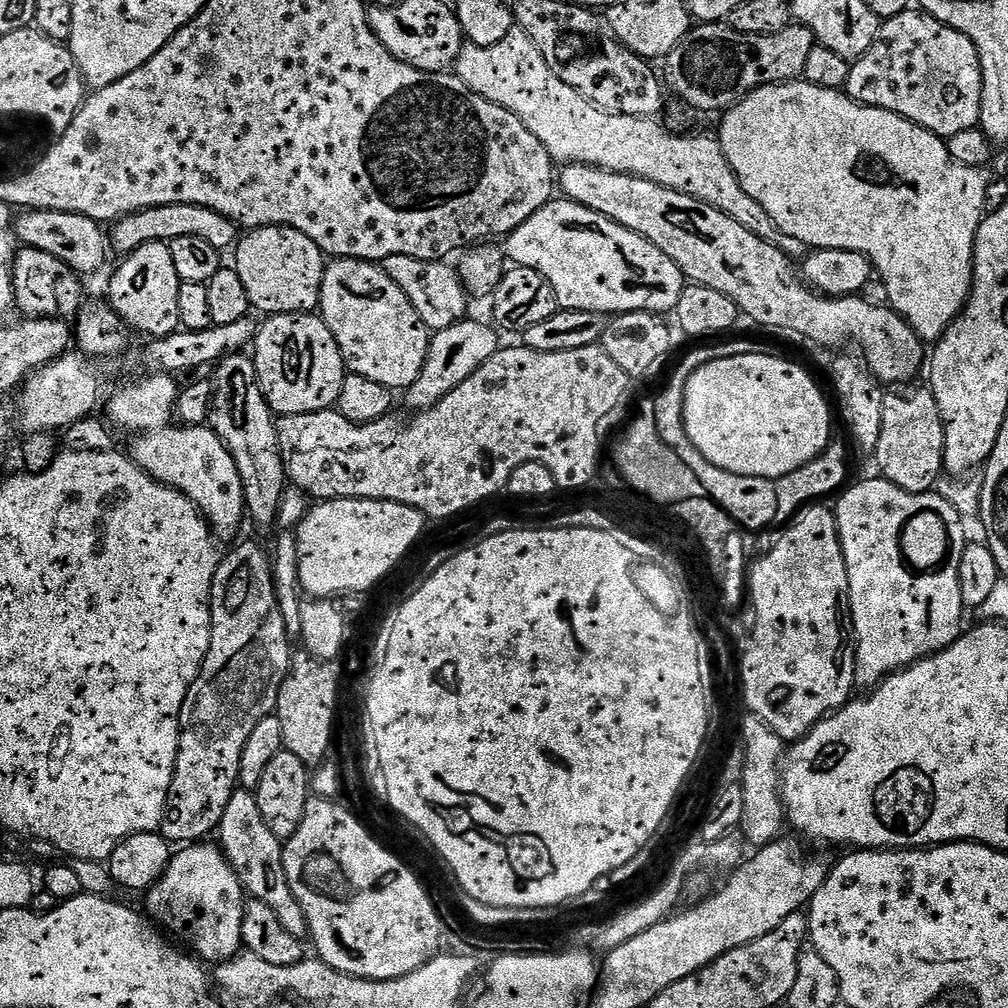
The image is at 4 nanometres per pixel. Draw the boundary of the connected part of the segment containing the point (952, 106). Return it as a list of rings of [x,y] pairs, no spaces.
[[[909,10],[897,16],[892,16],[889,20],[885,20],[881,23],[880,33],[874,42],[874,46],[870,46],[870,50],[867,54],[860,57],[859,60],[852,64],[846,91],[851,100],[857,100],[860,104],[865,104],[871,108],[890,110],[894,114],[906,118],[909,124],[917,124],[926,130],[930,130],[937,138],[947,138],[958,134],[962,130],[970,130],[979,125],[979,106],[982,103],[982,70],[980,69],[978,50],[974,46],[974,42],[970,42],[970,38],[966,34],[962,34],[958,30],[954,30],[942,22],[938,22],[938,18],[934,18],[929,12],[923,10]]]

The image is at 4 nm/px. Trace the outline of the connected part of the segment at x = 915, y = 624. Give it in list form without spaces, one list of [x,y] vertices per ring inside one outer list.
[[[883,478],[876,480],[864,480],[861,484],[853,483],[845,487],[839,493],[840,501],[834,504],[836,514],[836,525],[842,542],[842,554],[846,558],[846,574],[848,575],[848,605],[852,607],[852,630],[854,643],[856,645],[856,682],[864,690],[871,690],[877,684],[881,684],[887,676],[895,672],[901,672],[903,668],[909,668],[927,656],[940,652],[943,648],[949,648],[952,643],[962,634],[960,619],[966,615],[966,609],[962,602],[962,586],[958,582],[958,566],[962,566],[962,550],[966,543],[964,537],[964,524],[961,514],[943,499],[935,491],[930,492],[907,492],[898,486],[894,486]]]

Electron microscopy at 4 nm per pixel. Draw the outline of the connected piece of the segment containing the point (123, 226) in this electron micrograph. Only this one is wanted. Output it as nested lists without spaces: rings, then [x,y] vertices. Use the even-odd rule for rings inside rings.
[[[171,204],[170,206],[158,206],[147,208],[141,212],[134,212],[131,216],[121,216],[110,228],[110,244],[120,254],[132,252],[138,246],[146,242],[158,242],[163,240],[171,242],[178,238],[193,236],[202,238],[202,242],[210,242],[217,250],[231,249],[238,240],[238,226],[230,218],[218,214],[204,206],[193,204]]]

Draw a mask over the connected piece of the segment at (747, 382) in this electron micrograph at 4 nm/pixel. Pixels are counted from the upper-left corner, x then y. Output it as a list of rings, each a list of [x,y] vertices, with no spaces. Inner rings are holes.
[[[749,350],[746,354],[738,354],[734,358],[718,358],[714,362],[706,362],[706,366],[702,366],[698,370],[694,370],[694,374],[690,374],[690,382],[686,382],[686,398],[684,399],[684,432],[690,438],[690,442],[692,443],[693,449],[703,459],[709,460],[714,464],[714,466],[718,466],[722,470],[728,470],[730,474],[742,474],[743,476],[753,476],[754,478],[766,478],[767,480],[781,480],[783,476],[786,474],[790,474],[794,470],[798,470],[802,466],[806,466],[806,462],[810,462],[814,458],[818,458],[822,453],[826,452],[830,448],[830,442],[828,439],[832,436],[832,416],[834,420],[834,412],[828,409],[828,400],[824,397],[824,392],[822,389],[816,385],[816,380],[811,376],[810,373],[807,372],[806,369],[803,368],[800,364],[795,364],[792,360],[783,360],[780,356],[767,356],[764,352],[756,352],[756,350]]]

